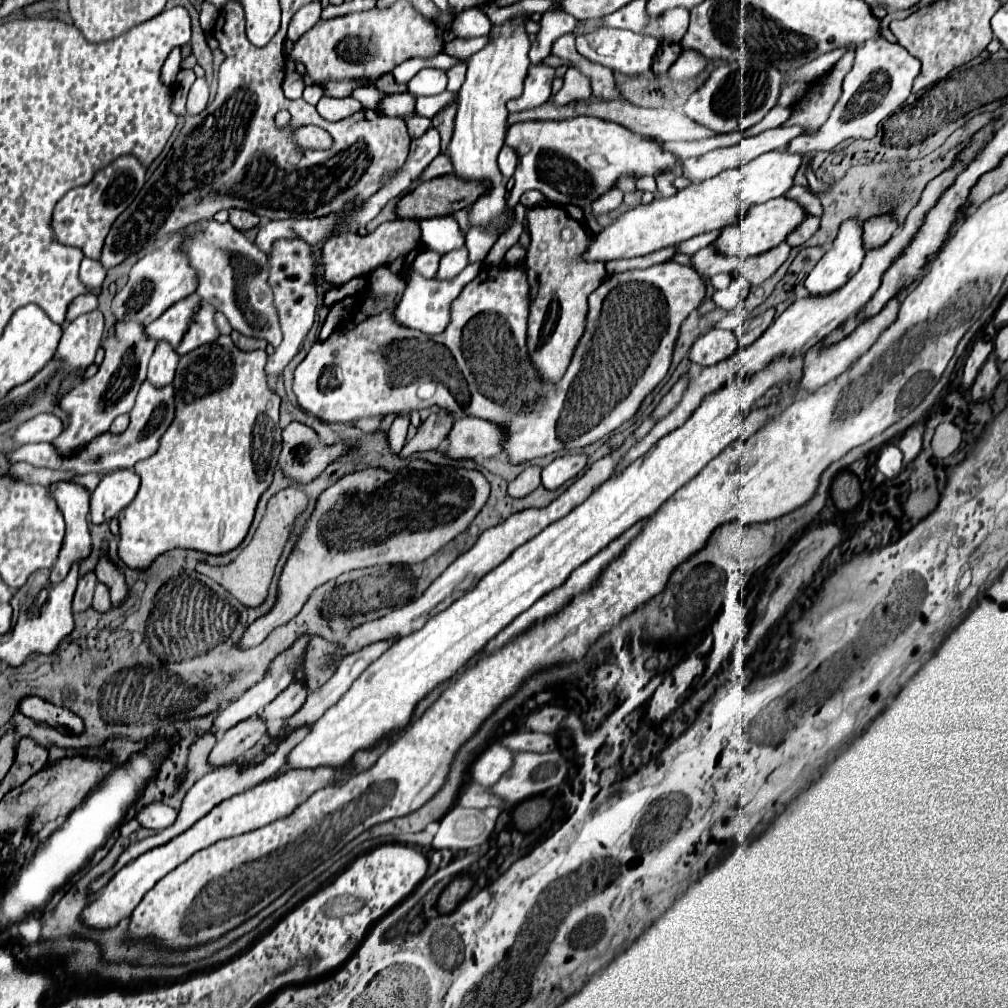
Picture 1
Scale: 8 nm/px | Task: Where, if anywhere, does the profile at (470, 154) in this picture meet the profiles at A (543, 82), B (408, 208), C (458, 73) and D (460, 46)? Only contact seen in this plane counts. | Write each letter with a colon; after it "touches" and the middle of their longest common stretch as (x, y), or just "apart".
A: touches (520, 94)
B: touches (471, 181)
C: touches (465, 76)
D: touches (482, 48)

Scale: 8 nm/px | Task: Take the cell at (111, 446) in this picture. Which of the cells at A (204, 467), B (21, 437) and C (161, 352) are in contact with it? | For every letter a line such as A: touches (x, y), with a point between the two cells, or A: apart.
A: touches (166, 428)
B: touches (34, 443)
C: touches (155, 385)

